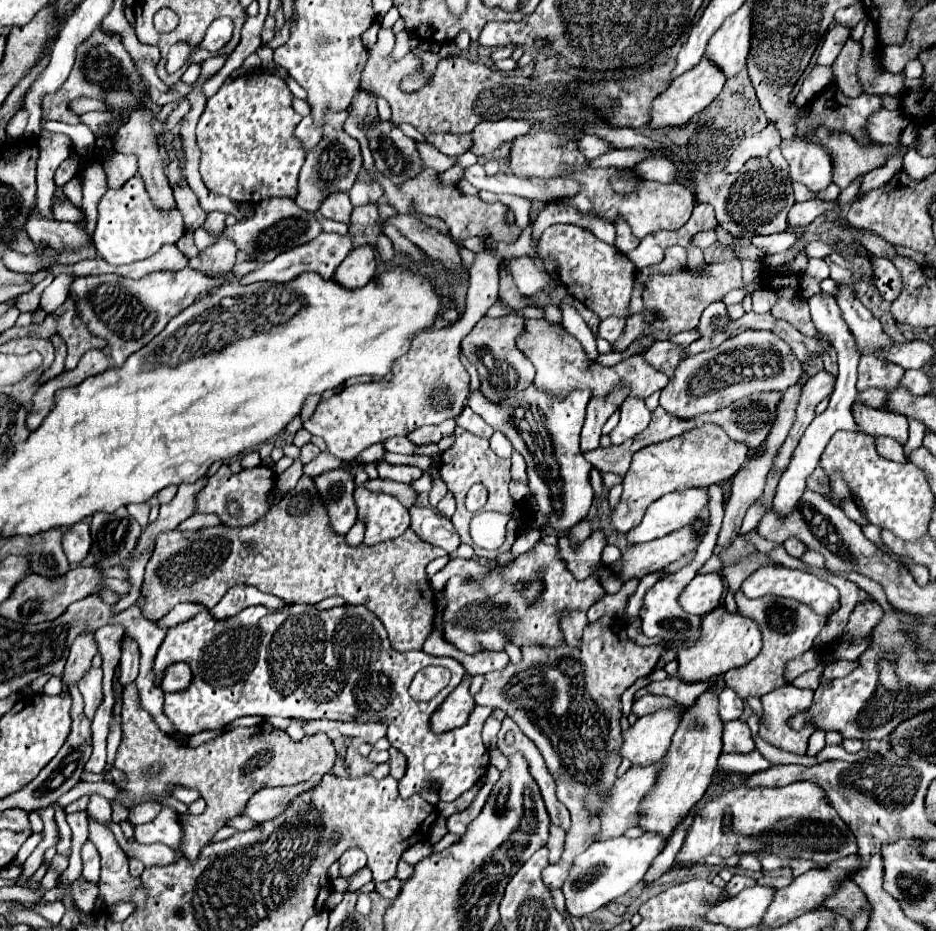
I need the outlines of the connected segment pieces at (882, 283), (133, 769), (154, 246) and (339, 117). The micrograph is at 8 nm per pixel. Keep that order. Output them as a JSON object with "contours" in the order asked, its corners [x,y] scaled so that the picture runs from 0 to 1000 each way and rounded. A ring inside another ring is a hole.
{"contours":[[[[935,276],[935,287],[933,289],[935,291],[931,293],[931,302],[939,310],[939,317],[946,323],[956,323],[963,317],[965,310],[960,289],[950,278],[941,278],[941,276]]],[[[144,736],[131,740],[129,783],[131,794],[125,807],[123,824],[129,826],[138,839],[131,847],[131,856],[125,858],[125,863],[140,869],[149,860],[161,860],[170,854],[176,854],[181,843],[208,847],[219,858],[219,873],[191,875],[196,888],[193,916],[202,918],[202,923],[213,918],[215,910],[225,903],[230,893],[238,888],[243,880],[257,873],[264,858],[272,850],[281,845],[317,843],[330,839],[337,832],[345,835],[358,820],[358,802],[347,787],[326,789],[322,796],[313,796],[304,785],[292,783],[287,777],[245,783],[210,805],[193,802],[166,779],[157,764],[149,762]],[[163,820],[172,820],[172,832],[168,832],[168,837],[155,837],[155,824],[163,824]]],[[[144,188],[127,203],[114,203],[106,216],[104,244],[99,250],[99,261],[106,274],[119,285],[138,285],[161,276],[176,261],[189,261],[198,250],[196,231],[192,227],[174,229],[157,212],[151,188]]],[[[349,119],[349,121],[347,121],[347,130],[349,130],[349,133],[354,133],[354,135],[357,136],[359,140],[366,140],[368,129],[370,127],[370,119],[365,119],[362,121]]]]}

